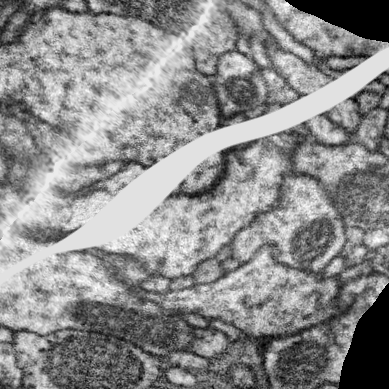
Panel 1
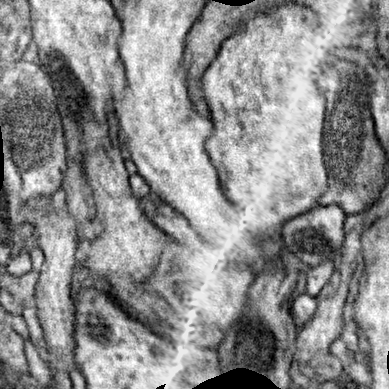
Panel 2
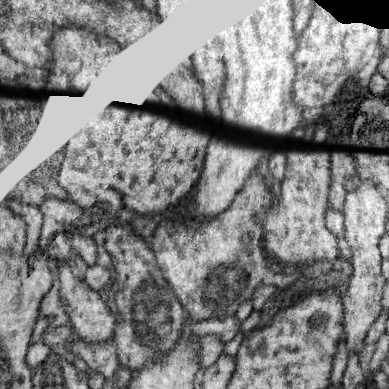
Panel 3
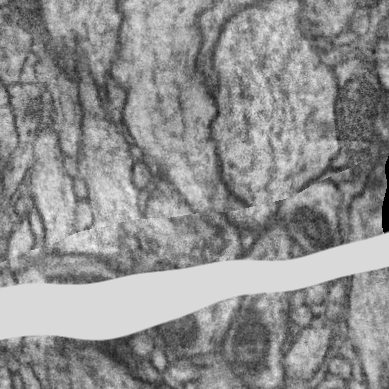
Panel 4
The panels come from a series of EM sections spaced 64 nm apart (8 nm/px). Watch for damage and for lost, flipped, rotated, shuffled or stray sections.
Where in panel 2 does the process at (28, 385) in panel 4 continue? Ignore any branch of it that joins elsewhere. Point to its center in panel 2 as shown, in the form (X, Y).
(31, 320)

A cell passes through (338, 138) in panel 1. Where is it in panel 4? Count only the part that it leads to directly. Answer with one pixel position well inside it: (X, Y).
(301, 316)

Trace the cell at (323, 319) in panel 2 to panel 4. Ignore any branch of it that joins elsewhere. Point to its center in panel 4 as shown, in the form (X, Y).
(303, 360)

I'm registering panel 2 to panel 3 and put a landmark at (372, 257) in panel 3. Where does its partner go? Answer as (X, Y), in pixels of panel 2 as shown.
(49, 267)

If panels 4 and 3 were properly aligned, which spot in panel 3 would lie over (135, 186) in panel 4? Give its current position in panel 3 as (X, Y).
(285, 181)

